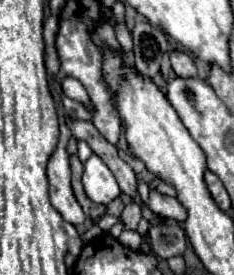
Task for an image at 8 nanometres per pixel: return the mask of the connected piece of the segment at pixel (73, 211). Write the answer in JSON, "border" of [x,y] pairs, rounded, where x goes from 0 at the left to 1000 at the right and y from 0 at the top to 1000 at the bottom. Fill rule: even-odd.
{"border":[[[261,451],[261,502],[244,516],[235,553],[218,560],[201,589],[201,647],[209,647],[209,713],[226,756],[269,785],[269,800],[303,815],[346,815],[363,800],[363,778],[346,749],[329,742],[312,691],[303,691],[303,625],[295,625],[295,560],[278,553],[295,516],[295,473],[278,451]]]}

